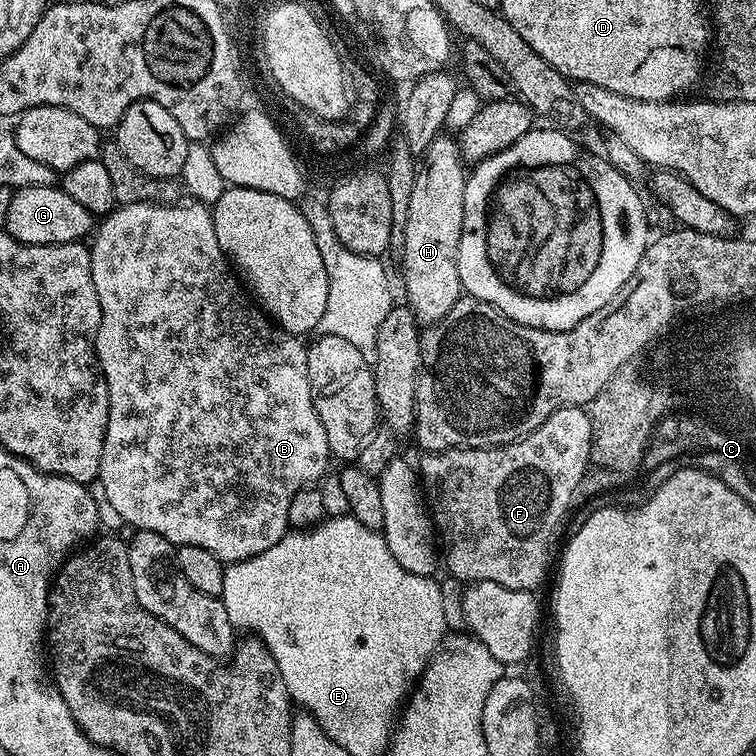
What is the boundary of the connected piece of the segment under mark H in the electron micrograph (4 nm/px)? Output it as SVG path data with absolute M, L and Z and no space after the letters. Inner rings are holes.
M447 134L430 142L418 164L410 210L406 210L404 235L404 292L406 303L417 321L440 320L462 295L458 274L458 246L464 229L464 195L466 164L461 159L460 145Z

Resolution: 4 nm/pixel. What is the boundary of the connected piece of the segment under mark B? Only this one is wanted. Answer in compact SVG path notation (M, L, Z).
M181 202L181 203L178 203L178 204L125 204L125 205L123 205L123 206L120 206L120 207L117 207L117 208L116 208L116 209L115 209L115 210L113 210L113 211L111 211L111 212L109 212L109 213L108 213L108 215L107 215L107 216L105 216L105 217L103 217L103 219L101 219L101 220L100 220L100 221L99 221L99 224L98 224L98 227L97 227L97 228L96 228L96 229L95 229L95 232L94 232L94 237L95 237L95 236L96 236L96 241L94 241L94 242L93 242L93 241L91 241L91 244L90 244L90 251L91 251L91 253L92 253L92 273L93 273L93 274L94 274L94 290L98 290L98 302L99 302L99 303L100 303L100 305L101 305L101 306L102 306L102 322L101 322L101 323L100 323L100 325L99 325L99 326L98 326L98 334L97 334L97 335L96 335L96 363L97 363L97 364L99 364L99 365L100 365L100 371L101 371L101 372L103 372L103 374L104 374L104 381L105 381L105 382L106 382L106 390L107 390L107 391L108 391L108 425L107 425L107 426L106 426L106 438L105 438L105 439L104 439L104 445L103 445L103 446L102 446L102 462L101 462L101 463L100 463L100 474L99 474L99 477L98 477L98 482L99 482L99 483L100 483L100 484L101 484L101 486L102 486L102 487L103 487L103 488L105 488L105 489L106 489L106 494L107 494L107 495L108 495L108 498L109 498L109 501L110 501L110 502L111 502L111 504L112 504L112 505L113 505L113 506L114 506L114 510L118 510L118 514L122 514L122 518L123 518L123 519L124 519L124 522L125 522L125 525L128 525L128 526L131 526L131 524L133 524L133 526L134 526L134 527L133 527L133 529L136 529L136 530L139 530L139 531L141 531L141 532L153 532L153 533L154 533L154 534L162 534L162 538L166 538L166 539L167 539L167 540L168 540L168 541L169 541L169 542L170 542L170 543L171 543L171 544L173 544L173 546L179 546L179 545L181 545L181 544L185 544L185 545L186 545L186 546L202 546L202 550L210 550L210 554L214 554L214 558L218 558L218 559L219 559L219 560L222 560L222 561L224 561L224 563L225 563L225 565L229 565L229 564L236 564L236 563L237 563L237 562L239 562L239 560L245 560L245 559L246 559L246 558L254 558L254 554L262 554L262 550L270 550L270 546L274 546L274 542L278 542L278 541L279 541L279 540L281 540L281 538L283 538L283 536L284 536L284 535L285 535L285 534L287 534L287 533L288 533L288 531L289 531L289 530L290 530L290 525L289 525L289 522L288 522L288 515L289 515L289 514L290 514L290 502L291 502L291 501L292 501L292 499L293 499L293 498L294 498L294 494L298 494L298 490L302 490L302 489L303 489L303 488L307 488L307 487L309 487L309 486L312 486L312 485L315 485L315 484L316 484L316 483L317 483L317 482L320 482L320 481L316 481L316 480L320 480L320 479L322 479L322 478L323 478L323 476L324 476L324 471L326 471L326 470L327 470L327 468L328 468L328 460L329 460L329 461L330 461L330 453L329 453L329 451L328 451L328 443L327 443L327 442L326 442L326 430L322 430L322 422L318 422L318 414L317 414L317 413L316 413L316 411L315 411L315 410L314 410L314 402L313 402L313 401L312 401L312 395L311 395L311 394L310 394L310 378L309 378L309 377L308 377L308 349L307 349L307 347L306 347L306 344L305 344L305 341L304 341L304 340L303 340L303 339L301 339L301 337L299 337L299 336L292 336L292 335L291 335L291 334L289 334L289 332L288 332L288 331L287 331L287 330L286 330L286 329L285 329L285 328L282 328L282 327L280 327L280 325L279 325L279 324L277 324L277 323L275 323L275 322L273 322L273 321L272 321L272 320L271 320L271 319L269 319L269 317L268 317L268 316L267 316L267 315L265 315L265 313L264 313L264 312L263 312L263 311L261 311L261 309L260 309L260 308L259 308L259 307L257 307L257 305L256 305L256 304L255 304L255 303L254 303L254 300L253 300L253 297L252 297L252 296L251 296L251 295L249 295L249 293L248 293L248 292L247 292L247 291L245 291L245 289L244 289L244 288L243 288L243 287L242 287L242 284L241 284L241 281L240 281L240 280L239 280L239 279L238 279L238 277L237 277L237 275L236 275L236 273L235 273L235 271L233 271L233 269L232 269L232 268L231 268L231 267L230 267L230 265L229 265L229 263L228 263L228 258L227 258L227 256L225 256L225 255L224 255L224 251L222 251L222 250L221 250L221 249L220 249L220 247L219 247L219 246L218 246L218 234L214 234L214 222L213 222L213 221L212 221L212 214L211 214L211 211L210 211L210 208L209 208L209 205L207 205L207 204L201 204L201 203L199 203L199 202Z

